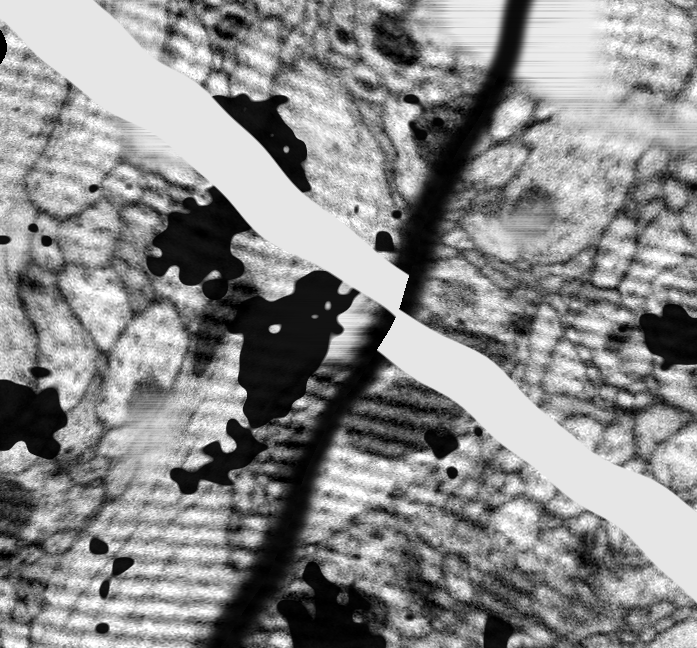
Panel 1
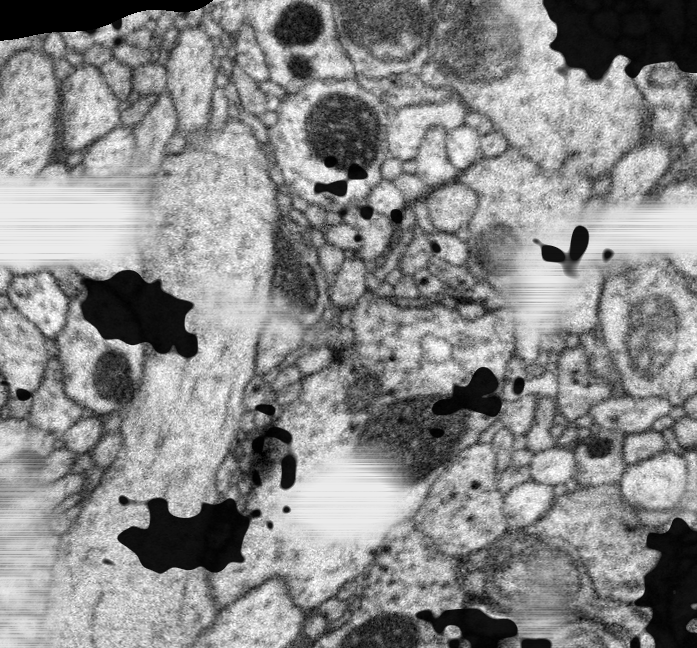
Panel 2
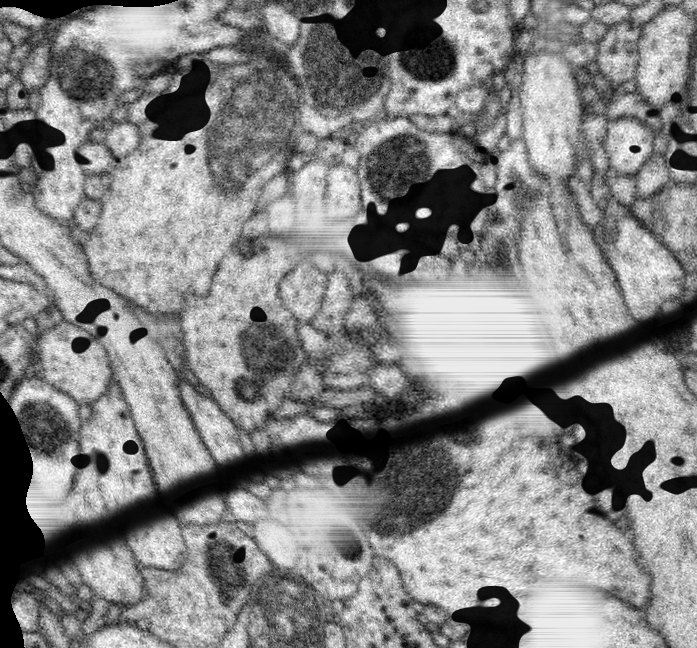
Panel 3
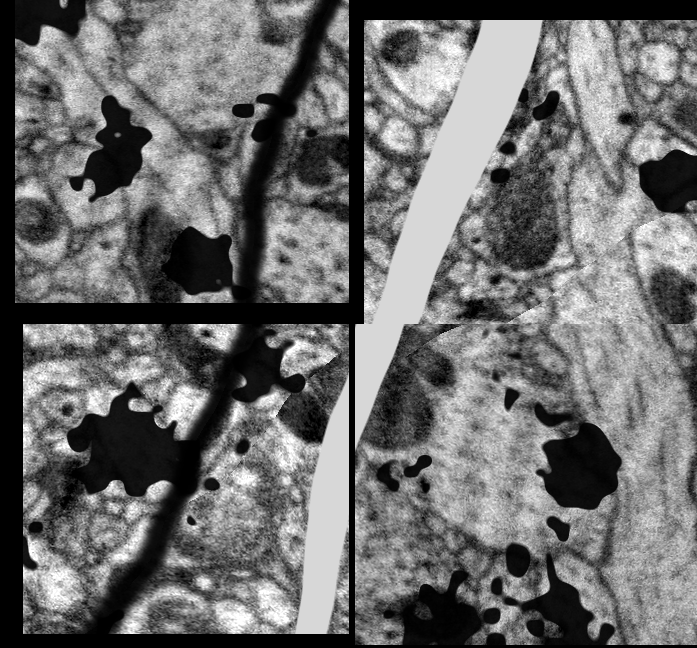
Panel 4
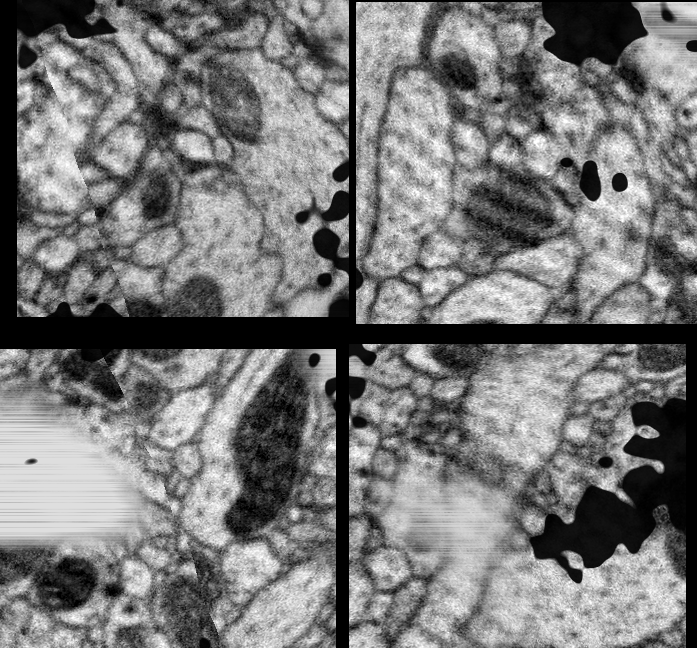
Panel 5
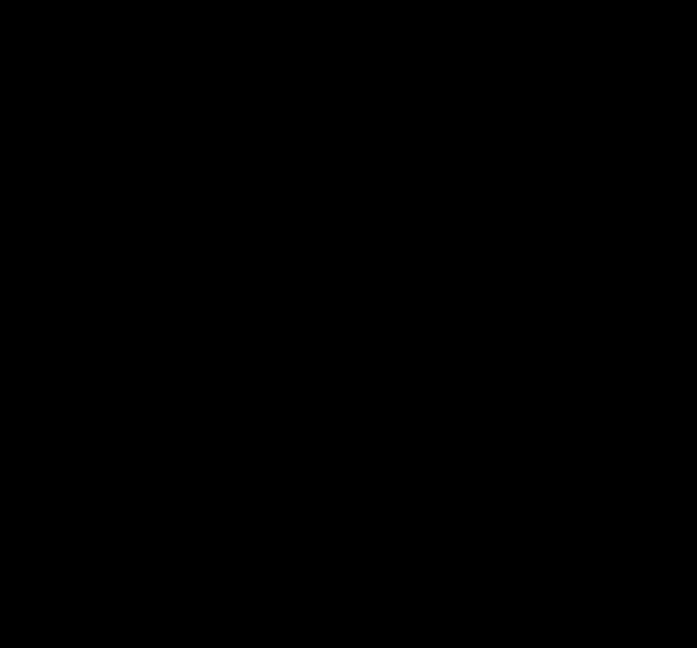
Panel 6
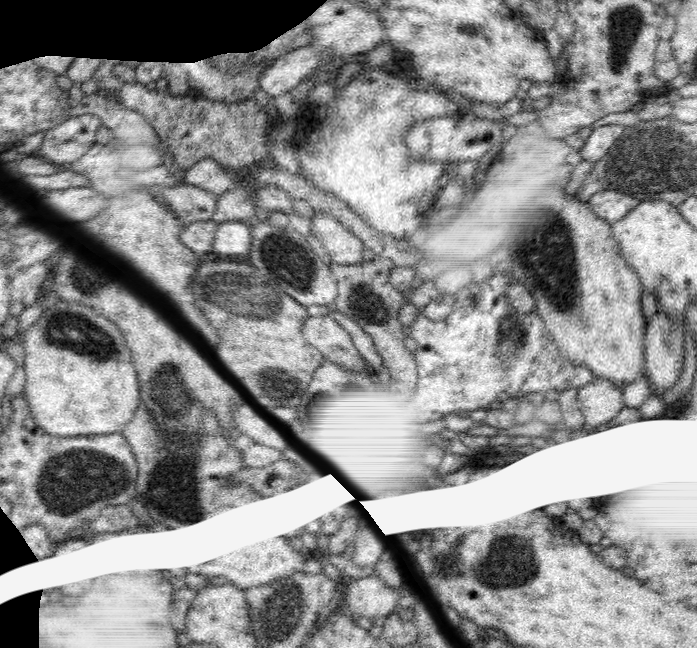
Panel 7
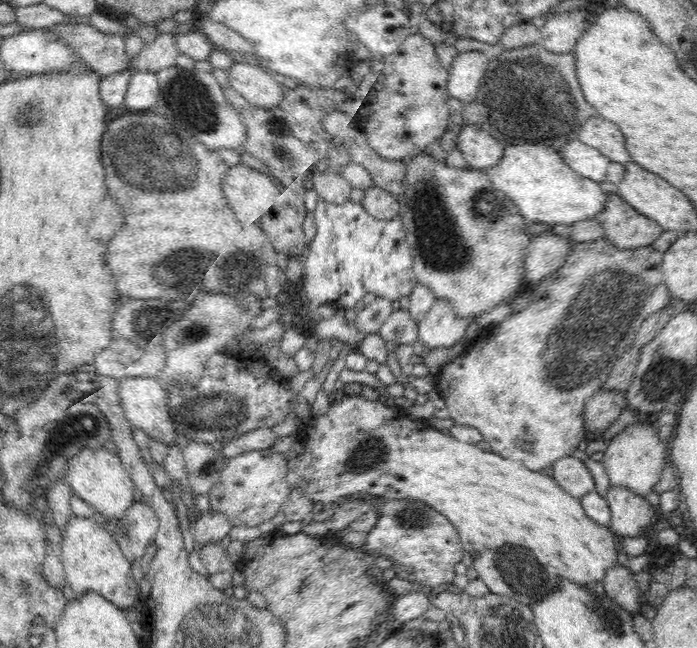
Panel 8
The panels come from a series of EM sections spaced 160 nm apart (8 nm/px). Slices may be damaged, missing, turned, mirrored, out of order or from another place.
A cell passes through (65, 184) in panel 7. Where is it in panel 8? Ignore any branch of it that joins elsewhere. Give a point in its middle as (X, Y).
(41, 16)

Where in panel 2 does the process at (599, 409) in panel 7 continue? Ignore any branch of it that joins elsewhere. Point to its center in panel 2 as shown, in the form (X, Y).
(281, 335)

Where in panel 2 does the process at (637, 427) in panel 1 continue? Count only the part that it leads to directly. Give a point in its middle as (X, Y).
(637, 446)

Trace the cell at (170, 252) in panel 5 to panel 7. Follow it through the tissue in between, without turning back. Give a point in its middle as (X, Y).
(324, 333)

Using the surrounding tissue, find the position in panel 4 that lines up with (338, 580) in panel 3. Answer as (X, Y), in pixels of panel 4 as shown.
(297, 458)

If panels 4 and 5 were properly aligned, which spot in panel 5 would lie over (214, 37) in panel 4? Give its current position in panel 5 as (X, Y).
(301, 148)

